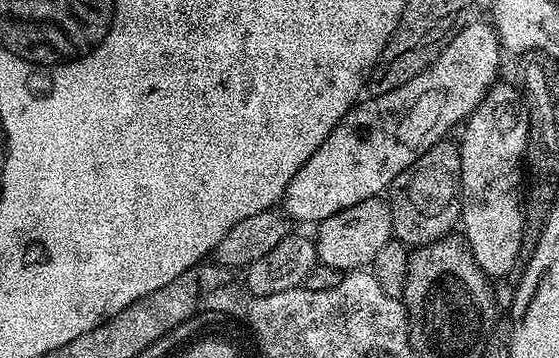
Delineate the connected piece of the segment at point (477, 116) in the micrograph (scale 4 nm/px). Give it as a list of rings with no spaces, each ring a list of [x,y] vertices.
[[[498,81],[463,124],[461,149],[461,222],[463,238],[491,279],[506,278],[521,259],[525,232],[523,164],[529,140],[529,109],[522,92]]]

